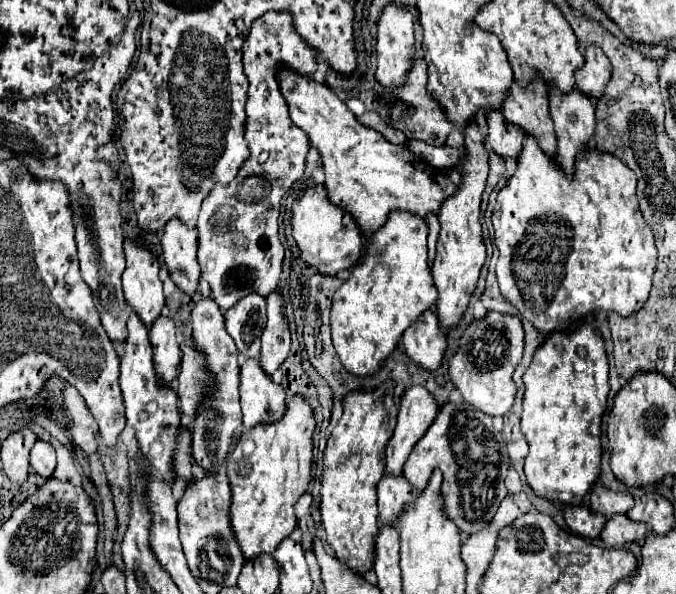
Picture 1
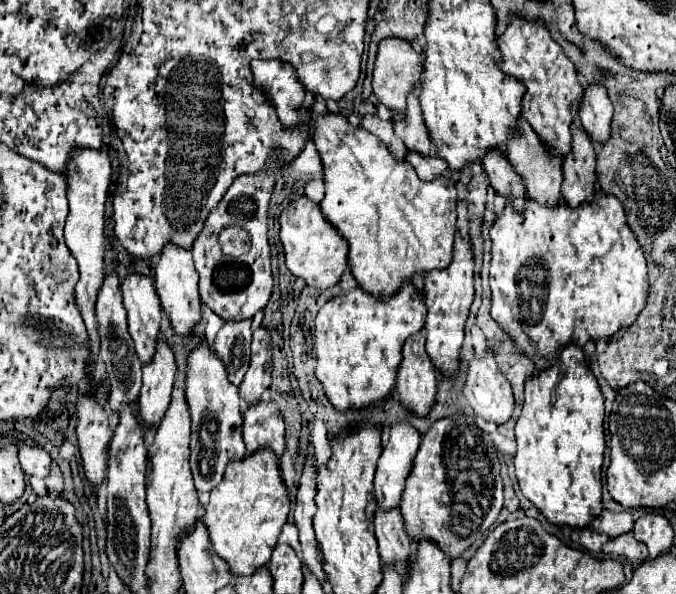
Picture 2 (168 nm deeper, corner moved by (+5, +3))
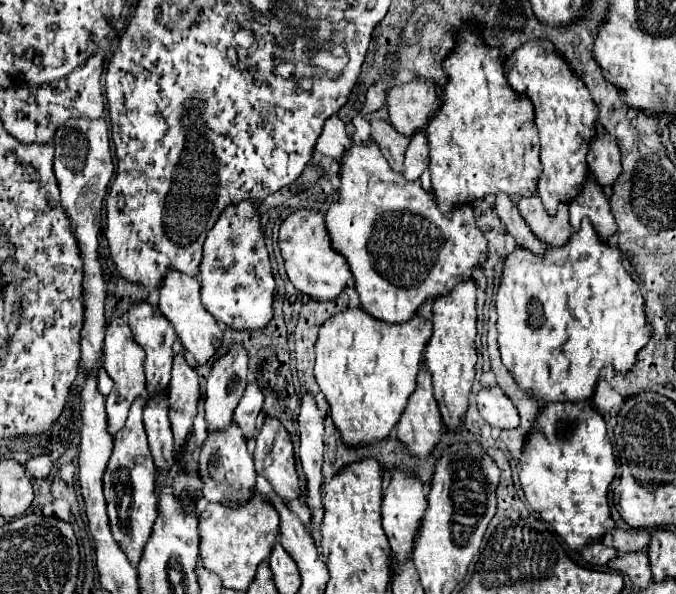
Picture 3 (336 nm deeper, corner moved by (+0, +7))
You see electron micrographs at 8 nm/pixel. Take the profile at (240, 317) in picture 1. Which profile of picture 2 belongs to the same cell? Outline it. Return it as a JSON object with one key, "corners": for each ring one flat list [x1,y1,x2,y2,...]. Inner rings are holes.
{"corners":[[251,319,225,323,215,337,213,351,223,359,227,367,227,379,233,385,243,381,243,375,249,367,249,347,251,347]]}

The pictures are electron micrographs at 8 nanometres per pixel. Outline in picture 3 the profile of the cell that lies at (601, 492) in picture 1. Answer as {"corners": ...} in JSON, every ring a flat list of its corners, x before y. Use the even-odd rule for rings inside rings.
{"corners":[[614,527,602,537,602,543,618,549,620,553,628,553,628,551,646,549,648,539,650,539,650,535,648,535,646,529,620,529,620,527]]}

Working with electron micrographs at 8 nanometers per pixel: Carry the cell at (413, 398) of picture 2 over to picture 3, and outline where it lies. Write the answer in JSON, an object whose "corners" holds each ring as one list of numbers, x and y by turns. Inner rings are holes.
{"corners":[[422,361,416,381,416,391,410,395,406,409,396,425,396,437,418,457,428,457,440,439,442,417,434,399,432,375]]}

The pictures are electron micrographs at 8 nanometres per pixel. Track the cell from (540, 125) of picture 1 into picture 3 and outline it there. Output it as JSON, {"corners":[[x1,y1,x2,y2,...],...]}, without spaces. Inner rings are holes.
{"corners":[[532,191,530,195,522,195,518,201,520,213,524,215,526,223,532,227,532,231,546,243,566,243,568,235,572,235,572,225,568,221,568,203,560,201,556,215,550,215,540,199,538,191]]}

